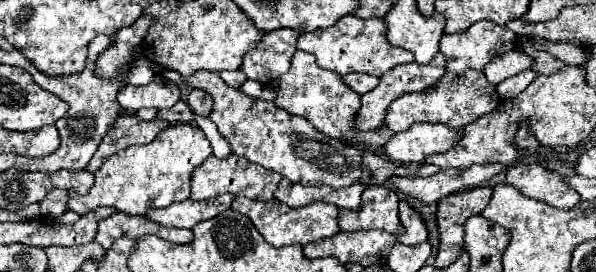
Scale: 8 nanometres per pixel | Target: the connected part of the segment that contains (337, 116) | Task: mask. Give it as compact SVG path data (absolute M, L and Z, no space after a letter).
M297 50L291 60L291 68L287 74L283 74L277 84L275 84L275 104L283 108L289 114L305 116L319 132L339 138L343 142L351 144L361 144L361 146L371 146L371 148L383 148L387 140L393 136L393 132L387 126L381 126L379 130L367 130L359 132L355 130L355 116L361 108L361 96L355 94L355 90L343 86L341 76L331 74L329 70L321 70L315 64L315 56Z

